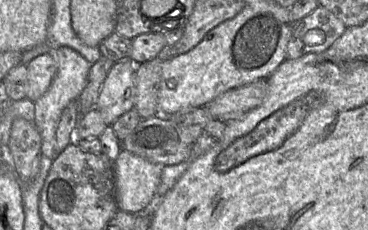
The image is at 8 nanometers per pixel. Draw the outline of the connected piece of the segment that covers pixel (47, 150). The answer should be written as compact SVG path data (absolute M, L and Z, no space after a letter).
M62 46L52 52L57 63L56 75L49 90L35 102L34 123L42 138L42 154L54 160L57 156L55 135L61 114L71 101L78 100L86 86L88 73L92 64L70 47Z

